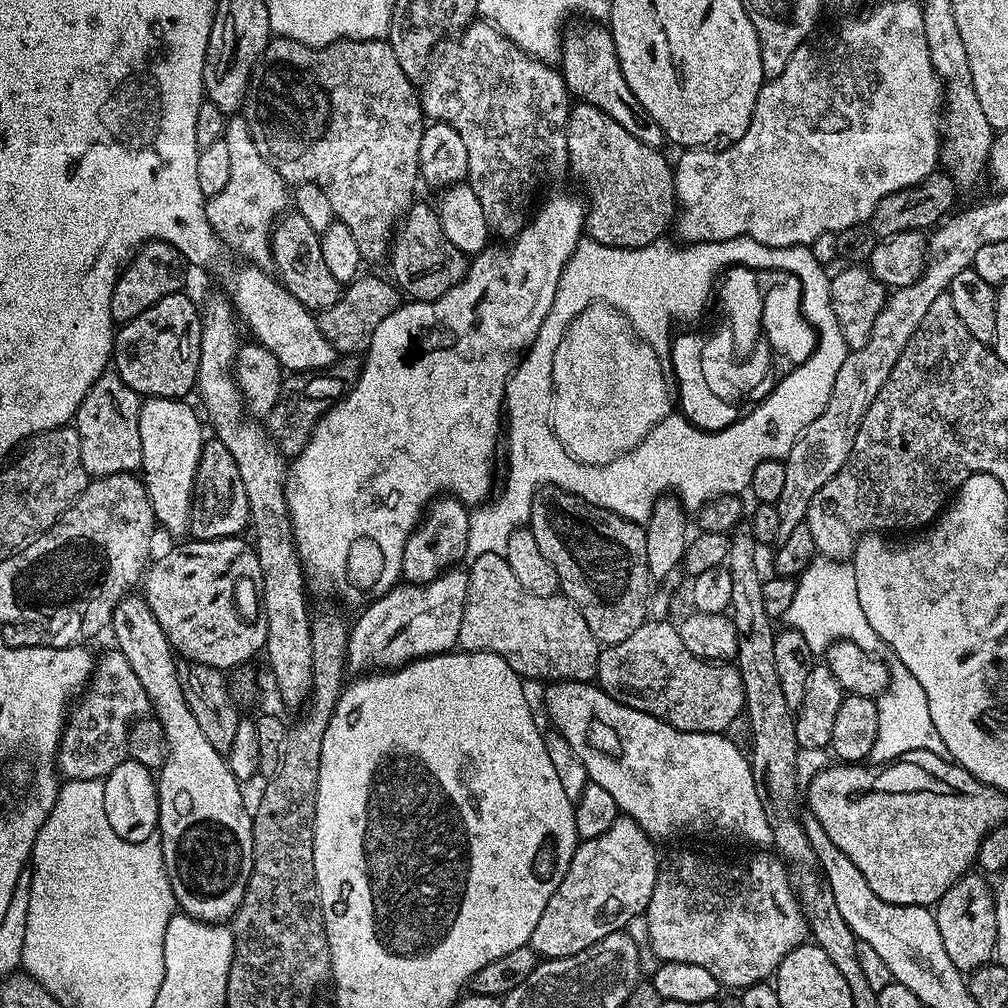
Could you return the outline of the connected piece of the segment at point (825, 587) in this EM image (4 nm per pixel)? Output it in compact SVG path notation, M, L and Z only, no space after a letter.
M817 555L810 562L810 566L796 580L794 602L790 602L786 624L810 642L813 654L827 653L828 647L836 640L849 640L873 654L885 651L884 643L878 634L874 634L870 622L866 622L866 614L862 614L862 605L858 603L858 582L854 582L852 565L843 560Z

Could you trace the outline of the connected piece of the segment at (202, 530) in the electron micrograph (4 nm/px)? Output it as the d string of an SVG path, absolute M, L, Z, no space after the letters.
M215 438L205 439L192 501L191 535L198 540L240 536L243 528L245 531L249 524L246 486L242 486L242 474L238 474L238 462L234 462L234 454L226 450L222 441Z

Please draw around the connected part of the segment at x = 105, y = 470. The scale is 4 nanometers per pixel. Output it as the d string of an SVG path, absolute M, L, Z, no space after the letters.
M105 371L90 386L82 406L78 406L74 427L82 446L82 466L89 477L113 476L123 472L135 473L142 462L142 437L138 435L138 414L142 397L126 386L115 371Z

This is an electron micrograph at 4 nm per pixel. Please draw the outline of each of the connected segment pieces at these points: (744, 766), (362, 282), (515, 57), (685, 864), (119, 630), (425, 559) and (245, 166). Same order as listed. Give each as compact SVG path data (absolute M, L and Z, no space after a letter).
M558 680L547 685L544 692L544 708L548 711L548 716L552 719L551 727L570 742L570 750L582 758L582 766L586 766L586 774L589 781L598 786L603 786L612 797L614 802L620 808L623 815L629 816L646 836L653 842L660 840L672 840L675 836L680 836L683 832L725 832L728 836L737 836L740 840L749 840L756 846L768 846L772 842L772 831L766 822L766 810L762 806L762 798L758 798L758 786L754 786L754 774L749 757L728 737L724 732L683 732L669 724L663 724L658 718L646 714L642 710L634 710L606 694L595 683L585 682L583 680Z
M361 274L341 291L338 302L334 302L334 306L330 306L326 311L319 313L320 329L324 337L334 345L337 353L364 354L367 353L369 346L372 344L374 330L378 330L382 318L390 318L390 314L394 314L394 310L400 307L401 303L402 293L391 279L385 278L383 280L380 276Z
M480 18L475 22L468 25L467 28L463 29L455 38L448 38L443 41L437 47L434 53L434 59L428 69L428 75L424 77L422 81L422 91L420 92L420 102L424 109L424 115L427 117L429 121L439 122L441 124L449 124L450 126L454 126L454 130L458 130L458 134L462 134L462 142L466 145L466 154L468 155L468 175L466 177L467 183L471 184L472 189L474 190L474 194L478 194L478 202L482 202L482 214L486 214L486 218L488 219L488 231L489 233L495 234L496 232L500 236L500 238L514 238L515 236L524 229L525 224L528 223L530 219L530 213L533 211L534 203L532 204L532 199L536 196L536 191L539 190L540 184L548 184L551 180L560 180L569 173L568 166L568 114L570 111L570 93L568 91L568 87L564 85L564 77L560 75L559 71L551 63L545 62L543 60L537 60L535 57L531 56L529 53L524 52L515 44L515 42L510 41L493 25L492 23L488 23L485 19Z
M768 850L757 852L760 852L757 856L752 856L749 860L740 860L737 864L719 864L716 860L707 860L704 856L695 856L692 852L684 852L681 856L674 857L665 868L663 865L657 871L654 894L650 894L648 911L643 915L648 927L648 944L652 948L657 961L691 962L693 966L703 966L705 970L710 970L710 974L714 974L716 981L725 989L743 990L752 984L765 983L775 973L776 967L782 962L782 958L786 958L786 954L790 954L790 950L794 950L798 945L809 939L808 923L802 914L800 903L796 900L784 861Z
M129 594L114 606L110 633L116 639L115 647L126 654L126 662L138 674L138 682L146 690L148 701L154 709L154 718L162 726L164 740L168 744L168 753L164 765L158 769L156 793L160 795L160 823L158 835L162 846L162 858L166 874L170 878L170 890L183 915L195 916L208 924L227 921L236 915L238 906L246 894L246 882L252 873L252 855L254 854L254 834L252 833L252 812L244 805L244 796L240 793L241 781L234 778L228 768L225 753L214 750L210 742L202 735L190 706L182 694L180 672L176 668L177 653L166 638L158 618L150 610L143 595Z
M451 494L441 495L428 505L421 521L404 543L402 576L405 581L425 584L449 571L468 555L469 509Z
M242 114L227 117L222 139L226 142L226 151L230 153L230 178L219 194L207 197L206 218L218 234L224 247L231 250L241 261L257 266L272 264L272 230L277 220L290 208L290 186L258 154L250 126Z

